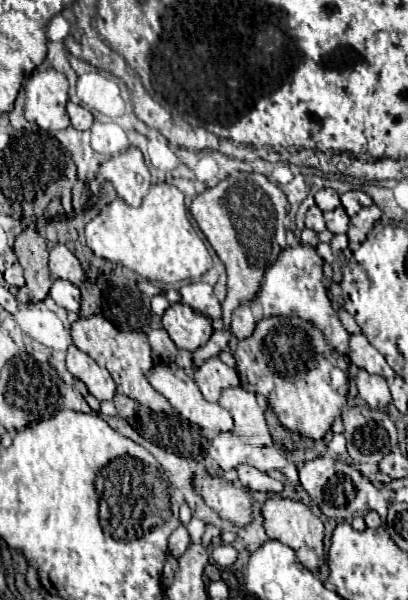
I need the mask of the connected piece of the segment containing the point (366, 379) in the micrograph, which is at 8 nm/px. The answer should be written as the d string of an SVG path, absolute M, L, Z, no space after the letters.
M360 370L358 378L356 378L356 386L358 386L360 398L366 400L372 410L386 410L386 406L392 402L388 384L382 376L368 374L366 370Z

